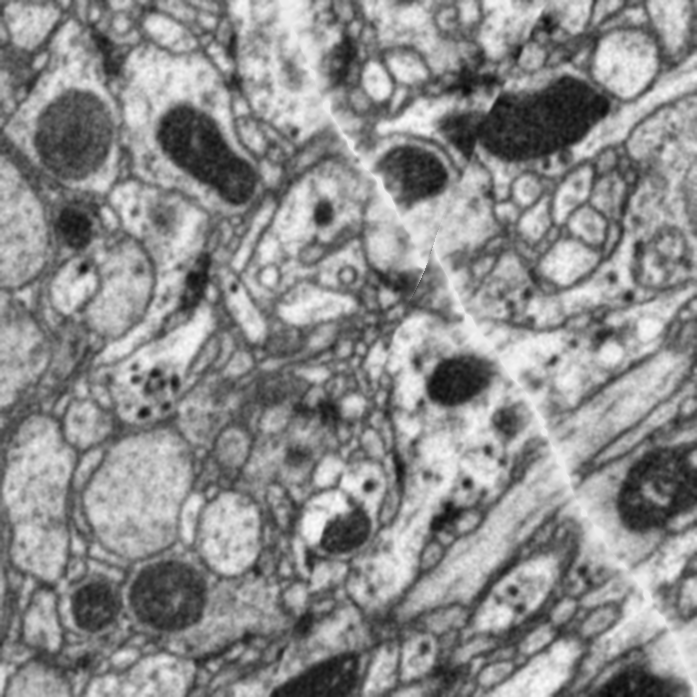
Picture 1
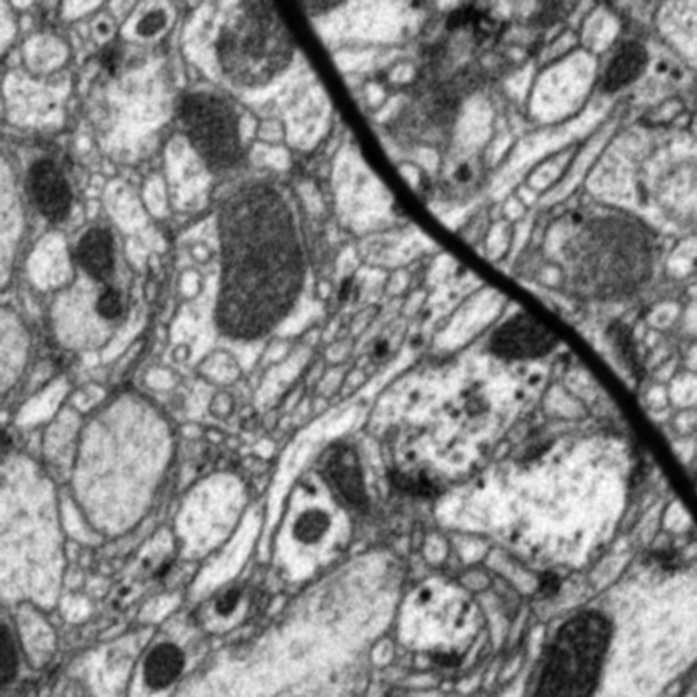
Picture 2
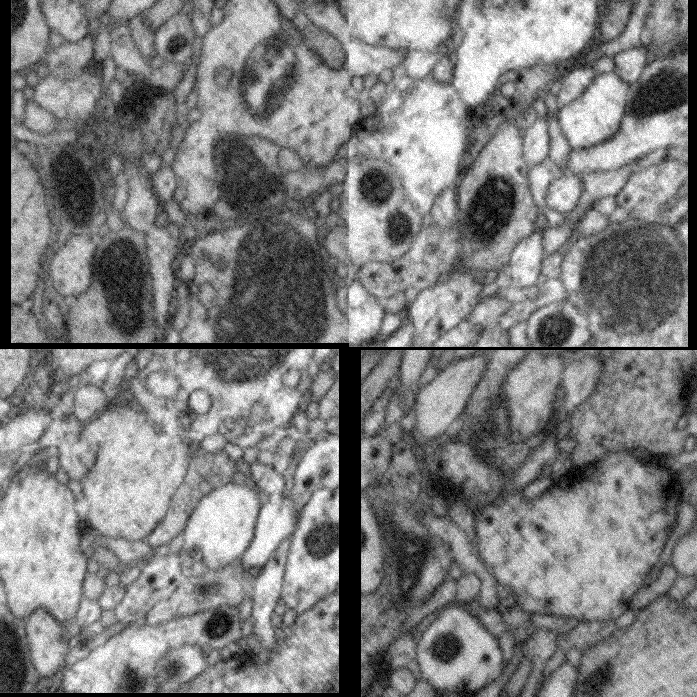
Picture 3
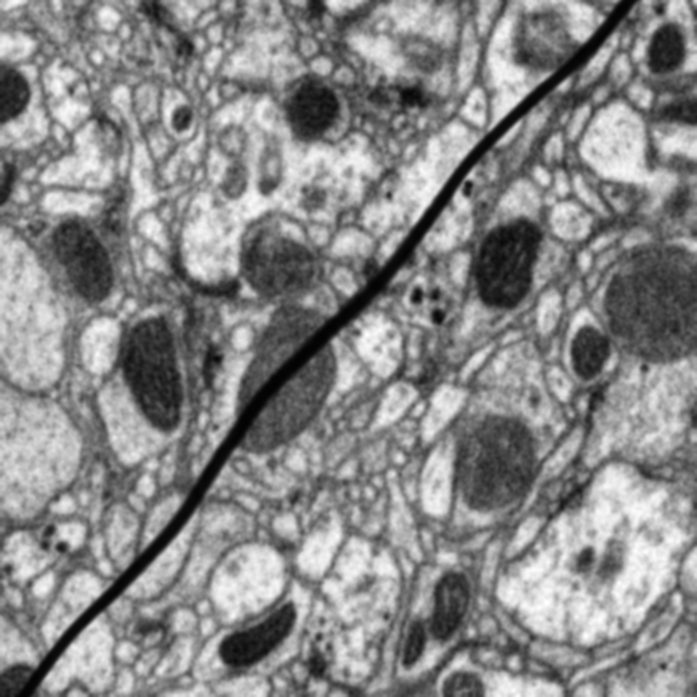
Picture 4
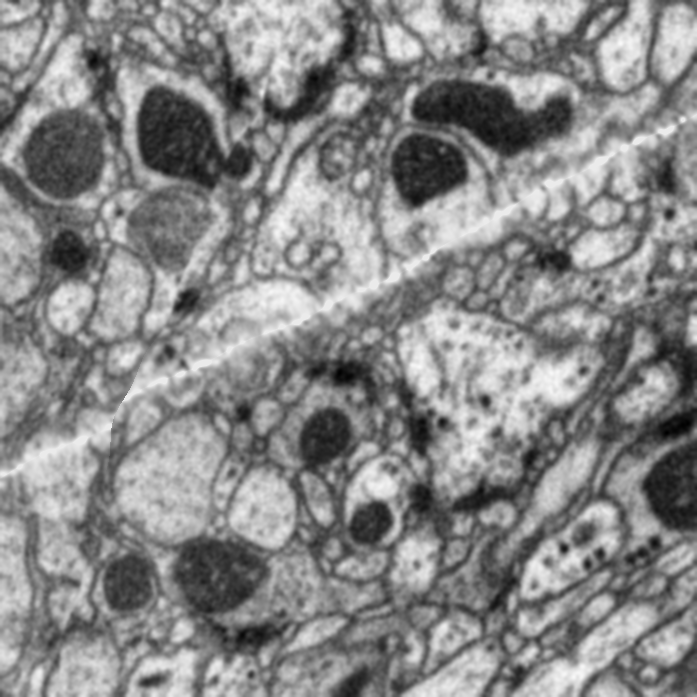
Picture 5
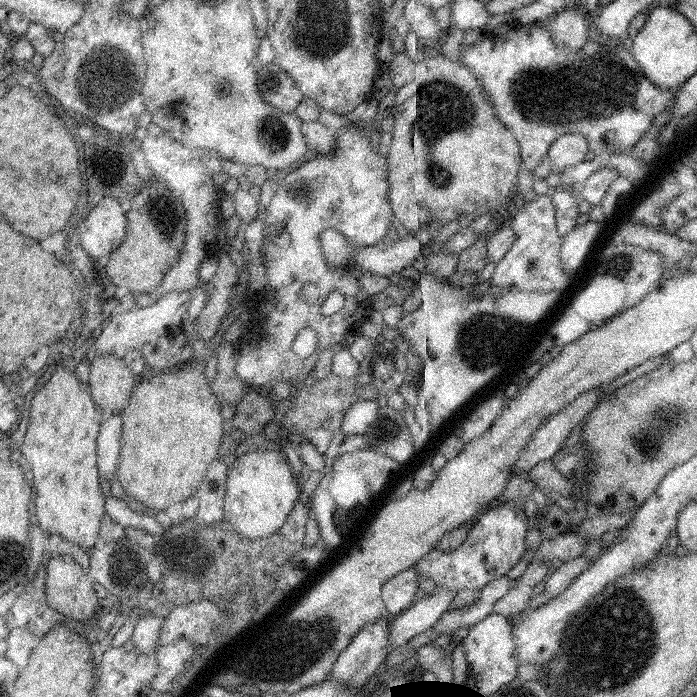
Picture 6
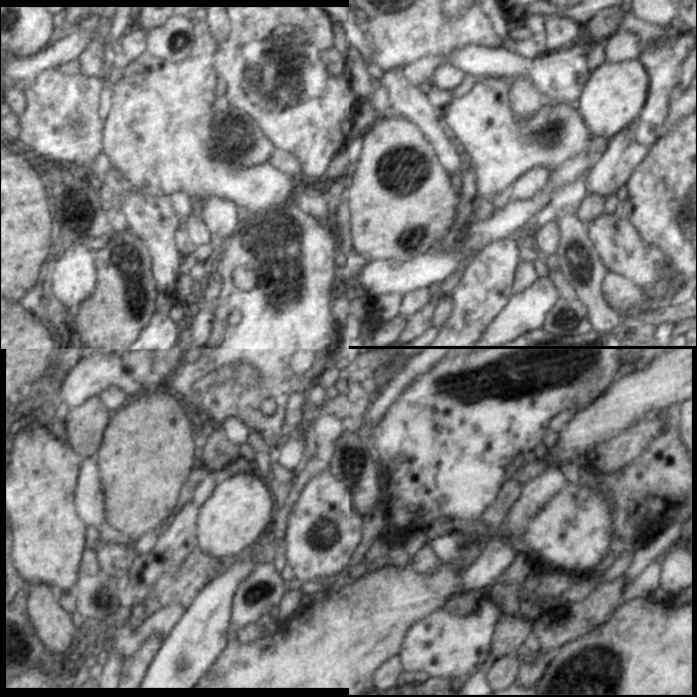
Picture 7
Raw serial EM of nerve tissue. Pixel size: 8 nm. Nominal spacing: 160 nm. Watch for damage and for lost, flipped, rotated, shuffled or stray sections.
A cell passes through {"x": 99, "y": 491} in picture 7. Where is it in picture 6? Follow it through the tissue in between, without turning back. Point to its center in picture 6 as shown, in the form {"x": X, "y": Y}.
{"x": 110, "y": 437}

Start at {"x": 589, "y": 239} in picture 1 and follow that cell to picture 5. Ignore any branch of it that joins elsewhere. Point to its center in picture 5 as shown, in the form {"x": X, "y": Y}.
{"x": 605, "y": 211}

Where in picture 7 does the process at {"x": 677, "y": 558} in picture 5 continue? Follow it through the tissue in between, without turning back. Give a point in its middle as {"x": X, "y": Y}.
{"x": 511, "y": 631}

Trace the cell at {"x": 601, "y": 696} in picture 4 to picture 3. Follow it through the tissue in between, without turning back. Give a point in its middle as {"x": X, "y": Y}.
{"x": 557, "y": 688}

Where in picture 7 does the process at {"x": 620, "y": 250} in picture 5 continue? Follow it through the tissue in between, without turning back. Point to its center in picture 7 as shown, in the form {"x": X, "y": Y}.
{"x": 526, "y": 311}

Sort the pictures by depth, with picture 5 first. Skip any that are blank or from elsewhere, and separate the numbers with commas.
5, 1, 6, 7, 2, 3, 4

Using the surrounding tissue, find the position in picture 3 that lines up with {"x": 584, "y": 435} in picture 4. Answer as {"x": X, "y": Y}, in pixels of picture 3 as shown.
{"x": 563, "y": 411}

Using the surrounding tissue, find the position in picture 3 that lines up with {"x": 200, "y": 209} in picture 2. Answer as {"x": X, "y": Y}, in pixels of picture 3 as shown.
{"x": 222, "y": 221}

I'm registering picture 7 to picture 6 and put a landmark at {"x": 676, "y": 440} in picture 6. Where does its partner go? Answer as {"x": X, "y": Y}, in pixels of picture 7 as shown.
{"x": 667, "y": 510}

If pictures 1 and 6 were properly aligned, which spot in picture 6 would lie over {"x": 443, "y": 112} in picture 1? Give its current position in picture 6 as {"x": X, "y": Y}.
{"x": 484, "y": 46}

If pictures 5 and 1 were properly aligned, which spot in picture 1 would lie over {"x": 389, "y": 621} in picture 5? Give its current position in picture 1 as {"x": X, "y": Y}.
{"x": 360, "y": 623}

